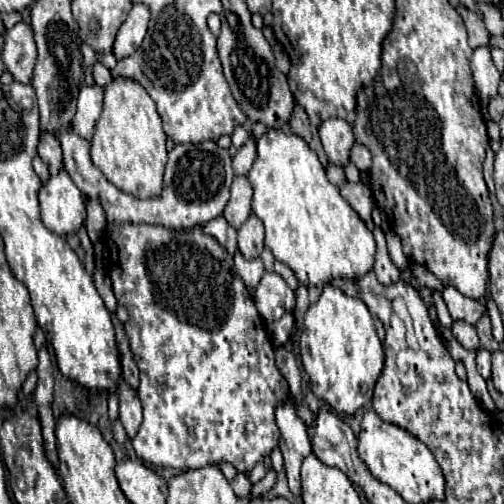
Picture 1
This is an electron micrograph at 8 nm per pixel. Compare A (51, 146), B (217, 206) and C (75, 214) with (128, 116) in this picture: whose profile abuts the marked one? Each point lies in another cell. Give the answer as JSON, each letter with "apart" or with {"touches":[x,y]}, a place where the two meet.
{"A":"apart","B":{"touches":[120,188]},"C":"apart"}

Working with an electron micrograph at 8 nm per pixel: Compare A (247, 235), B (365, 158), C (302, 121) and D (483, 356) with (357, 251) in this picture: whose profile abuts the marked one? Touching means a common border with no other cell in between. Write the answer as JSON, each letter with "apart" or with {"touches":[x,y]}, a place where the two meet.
{"A":{"touches":[263,227]},"B":"apart","C":{"touches":[308,145]},"D":"apart"}

